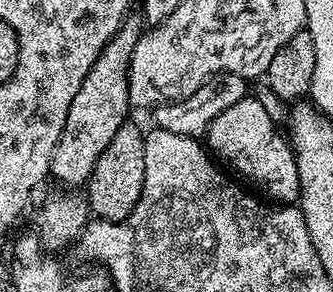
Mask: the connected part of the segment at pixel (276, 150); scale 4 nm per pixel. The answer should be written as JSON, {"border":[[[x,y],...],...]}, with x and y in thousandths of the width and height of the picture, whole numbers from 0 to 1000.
{"border":[[[736,329],[703,356],[691,356],[691,370],[670,377],[625,428],[619,500],[724,627],[742,630],[760,654],[790,668],[796,682],[820,678],[820,685],[805,682],[820,695],[877,699],[901,671],[892,524],[871,497],[868,476],[862,486],[841,462],[841,442],[832,418],[799,390],[778,332]]]}

